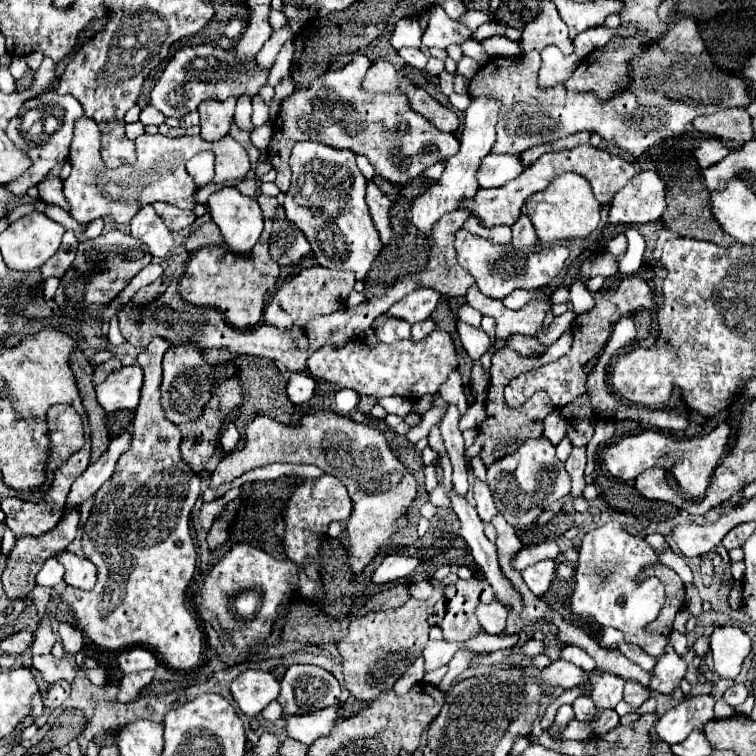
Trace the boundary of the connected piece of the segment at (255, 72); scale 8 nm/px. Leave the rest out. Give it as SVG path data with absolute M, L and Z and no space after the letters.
M198 44L198 46L188 46L178 50L172 60L168 62L168 66L164 68L160 80L156 82L150 102L152 106L156 106L164 116L172 116L172 118L182 118L194 110L198 110L200 102L204 100L224 100L230 96L250 96L256 98L260 88L268 84L268 72L270 70L262 70L258 68L254 58L246 58L238 60L238 56L234 54L234 50L224 50L224 48L216 48L216 46L208 46L208 44Z

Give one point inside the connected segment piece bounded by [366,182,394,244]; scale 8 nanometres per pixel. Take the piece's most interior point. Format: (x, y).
(379, 204)

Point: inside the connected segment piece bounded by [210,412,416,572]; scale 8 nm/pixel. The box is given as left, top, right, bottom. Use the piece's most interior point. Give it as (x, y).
(381, 488)

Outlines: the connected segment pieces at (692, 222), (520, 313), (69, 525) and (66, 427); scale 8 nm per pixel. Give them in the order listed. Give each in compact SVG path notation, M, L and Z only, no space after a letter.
M690 158L690 162L686 162L686 160L658 162L658 172L662 176L666 176L666 182L670 184L670 196L666 196L668 208L662 214L662 222L668 230L678 232L680 236L708 240L708 242L720 244L724 248L736 244L736 240L722 230L722 226L718 224L718 220L714 218L714 214L710 210L710 192L706 192L706 188L702 188L702 174L700 174L696 160Z
M470 286L466 292L466 300L472 308L480 310L482 314L488 314L496 320L496 336L504 338L508 334L534 334L542 328L546 314L550 312L550 304L544 300L530 300L520 310L510 310L502 304L502 300L494 300L484 296L478 286Z
M78 510L74 512L68 512L68 516L54 528L50 530L46 536L40 536L40 538L34 538L34 536L24 536L22 540L16 540L16 546L6 562L6 568L4 568L4 574L2 574L2 584L4 584L4 592L10 600L16 600L16 598L28 598L30 592L36 588L36 574L38 570L42 568L42 564L56 556L58 552L64 552L72 540L76 538L76 532L78 532Z
M68 404L51 406L46 414L48 436L50 436L50 462L52 470L48 480L54 478L54 472L84 446L84 428L82 420L74 408Z

